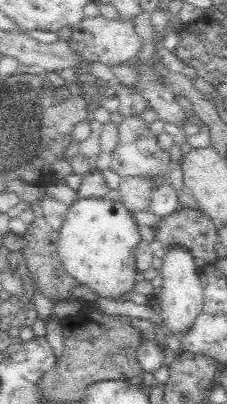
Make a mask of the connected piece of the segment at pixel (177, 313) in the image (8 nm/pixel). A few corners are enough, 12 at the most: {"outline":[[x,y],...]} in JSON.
{"outline":[[183,247],[163,256],[154,303],[182,337],[204,307],[198,266]]}

